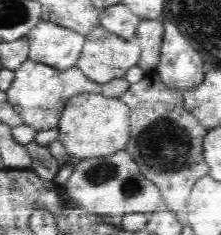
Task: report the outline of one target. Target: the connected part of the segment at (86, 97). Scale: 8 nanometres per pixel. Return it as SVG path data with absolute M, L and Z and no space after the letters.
M101 93L79 94L71 97L61 109L56 129L58 130L58 141L63 145L63 148L79 161L109 157L111 154L125 150L126 144L129 142L130 109L120 99L105 97Z

